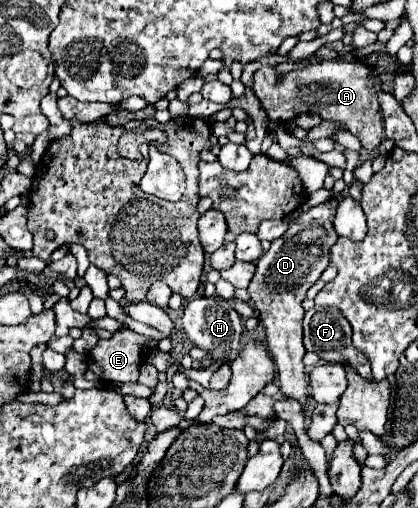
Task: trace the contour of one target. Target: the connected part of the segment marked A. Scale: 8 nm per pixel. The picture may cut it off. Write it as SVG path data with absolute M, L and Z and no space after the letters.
M322 61L290 73L276 73L274 65L264 65L254 73L254 91L266 109L268 117L276 123L286 123L302 113L320 115L342 123L352 135L362 141L366 151L372 151L384 139L384 125L376 95L368 91L368 67L362 61Z

